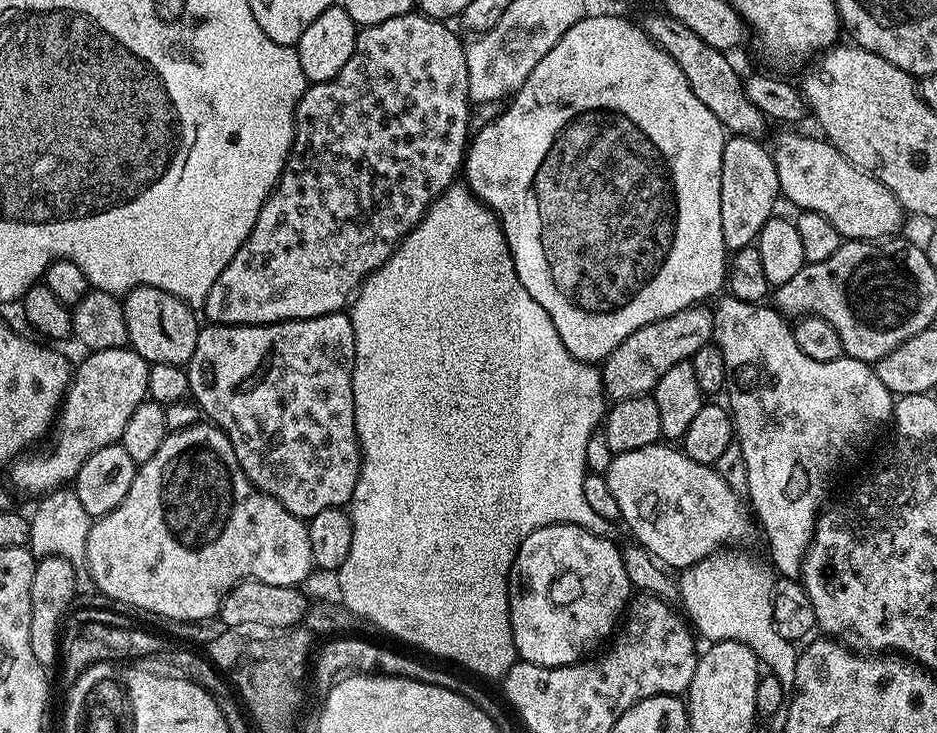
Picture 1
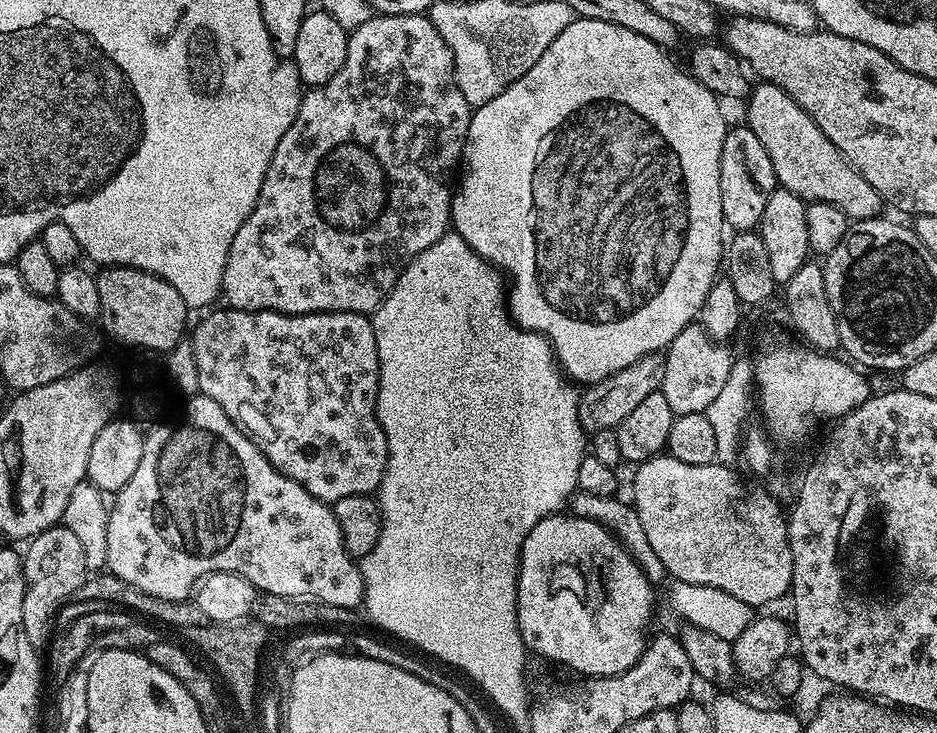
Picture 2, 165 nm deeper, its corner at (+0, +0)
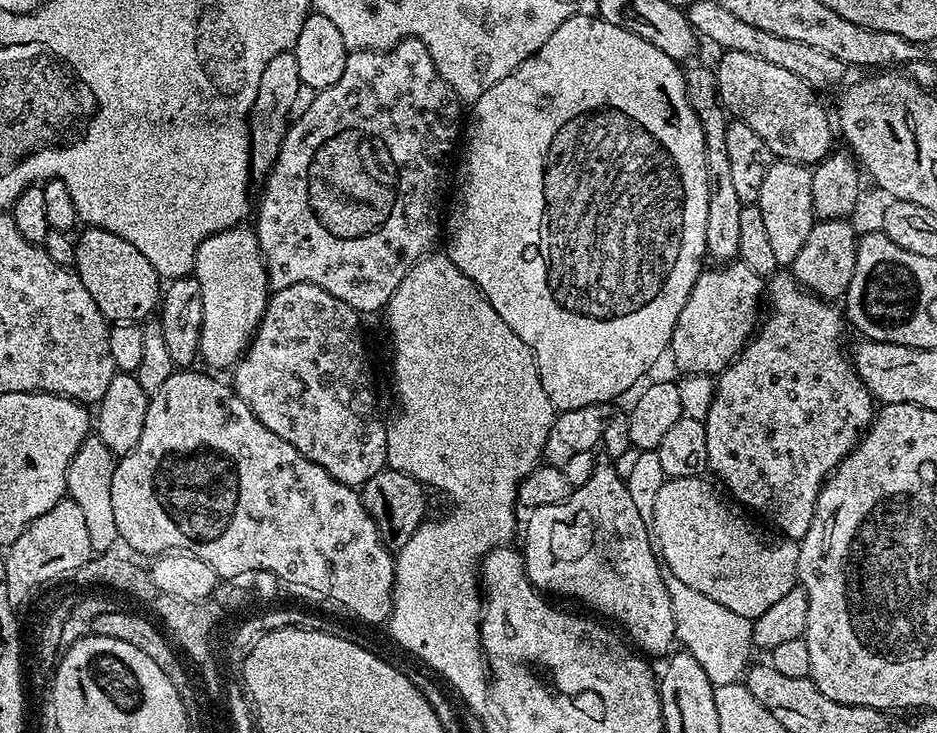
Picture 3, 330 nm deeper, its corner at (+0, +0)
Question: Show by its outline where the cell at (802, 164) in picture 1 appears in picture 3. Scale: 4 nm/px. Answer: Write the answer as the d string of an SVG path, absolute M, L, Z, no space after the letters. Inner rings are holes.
M724 52L721 57L714 67L716 94L721 105L735 119L750 126L773 157L815 166L833 151L833 125L832 128L828 125L828 116L816 101L817 93L808 84L794 78L790 70L781 70L751 54Z

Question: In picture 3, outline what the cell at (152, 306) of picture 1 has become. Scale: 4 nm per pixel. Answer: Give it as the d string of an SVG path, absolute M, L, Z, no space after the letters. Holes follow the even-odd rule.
M91 226L83 230L85 232L74 240L74 271L80 277L82 286L90 290L94 306L98 306L104 319L109 322L131 324L147 321L151 317L148 315L157 311L162 295L162 278L154 266L150 266L148 259L135 246L130 246L130 242L118 238L118 234Z

